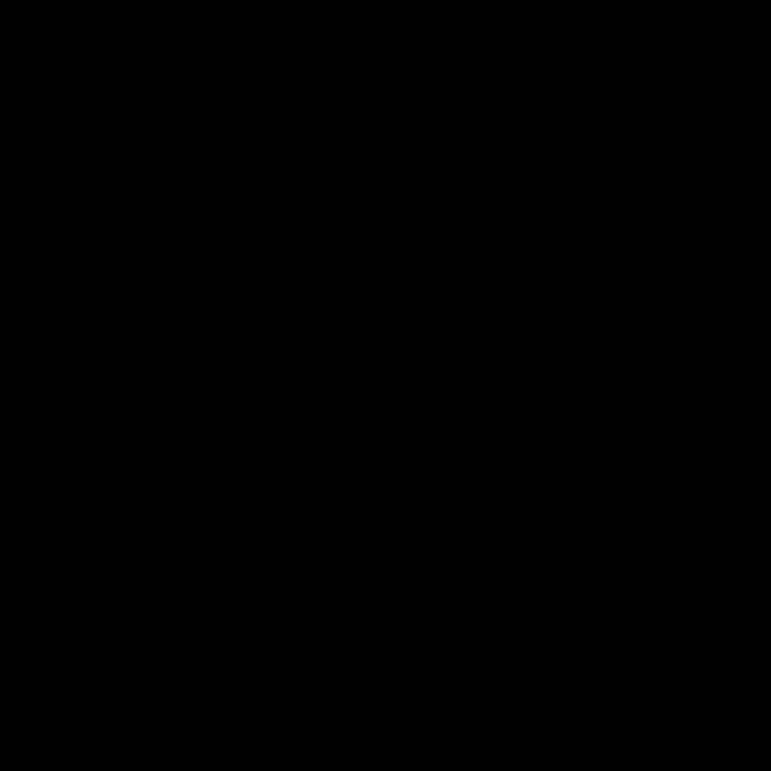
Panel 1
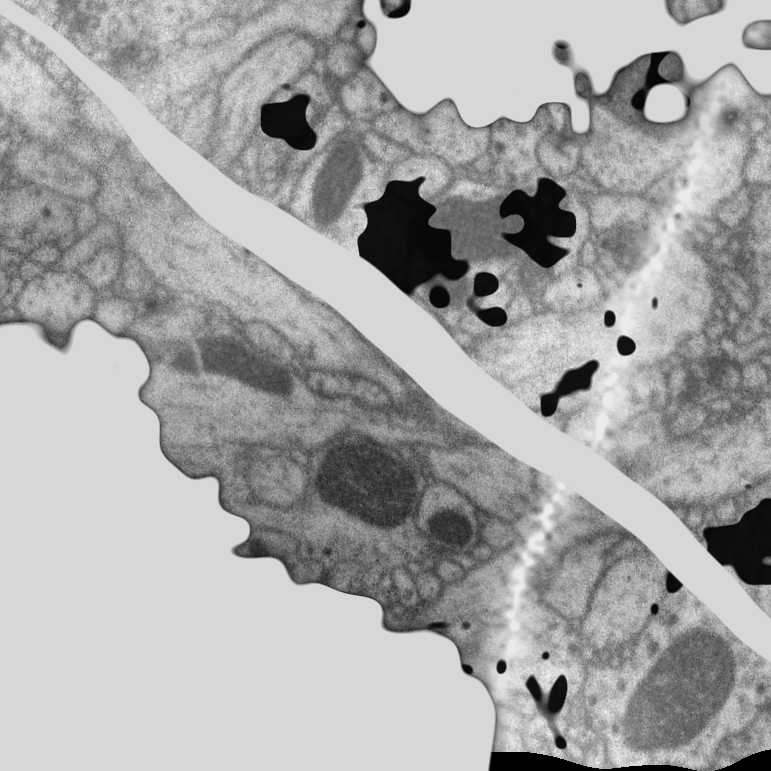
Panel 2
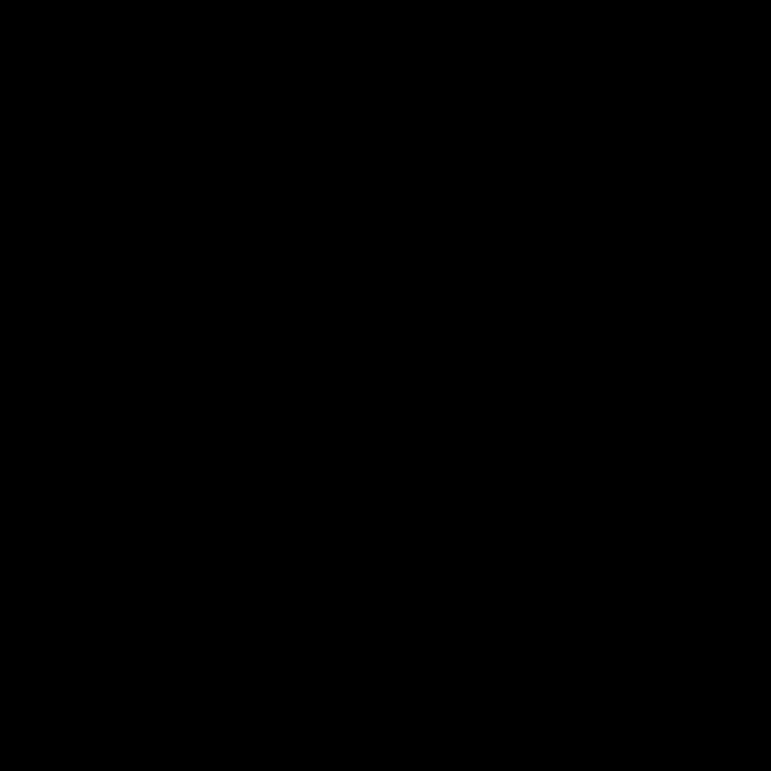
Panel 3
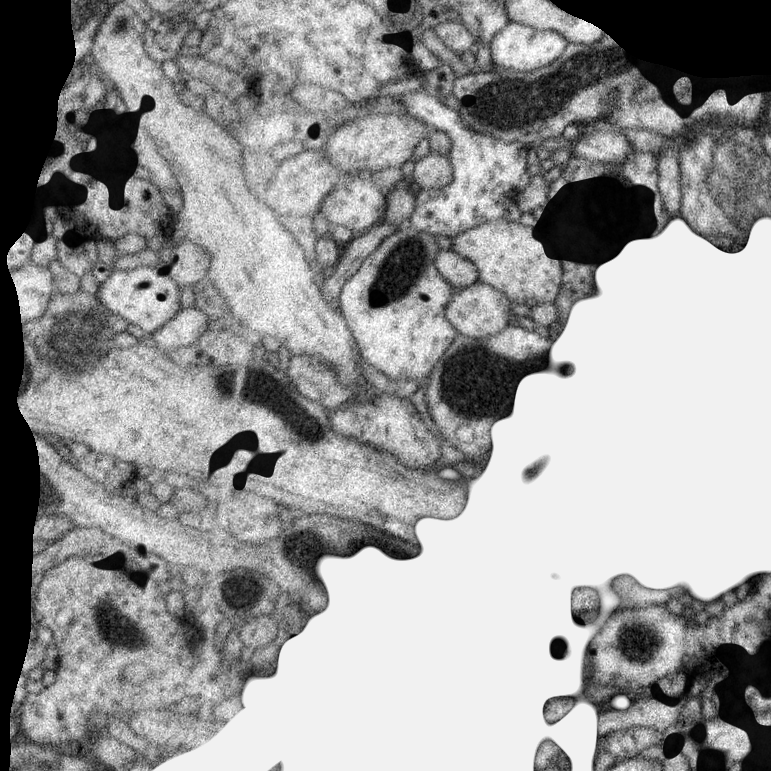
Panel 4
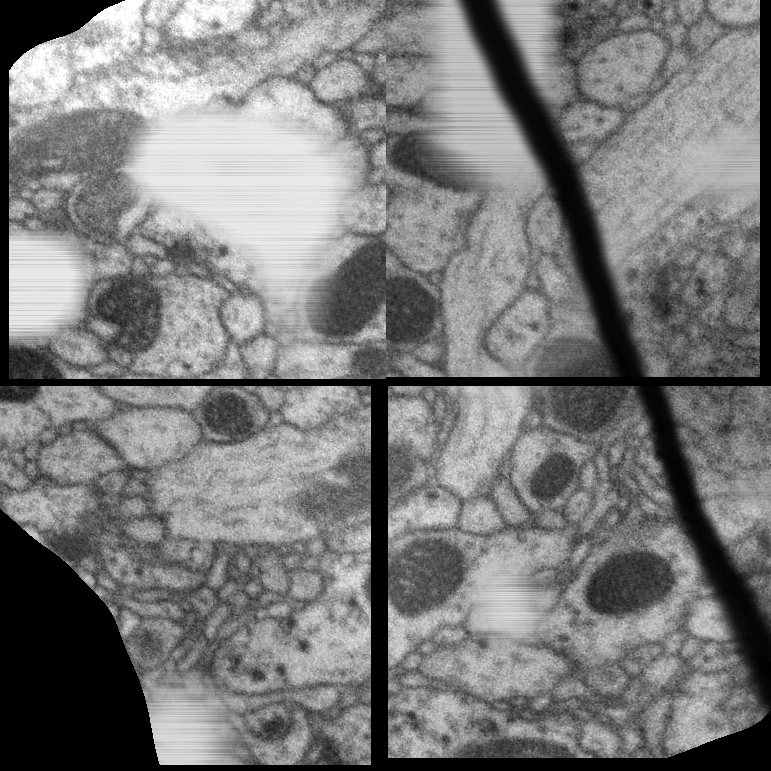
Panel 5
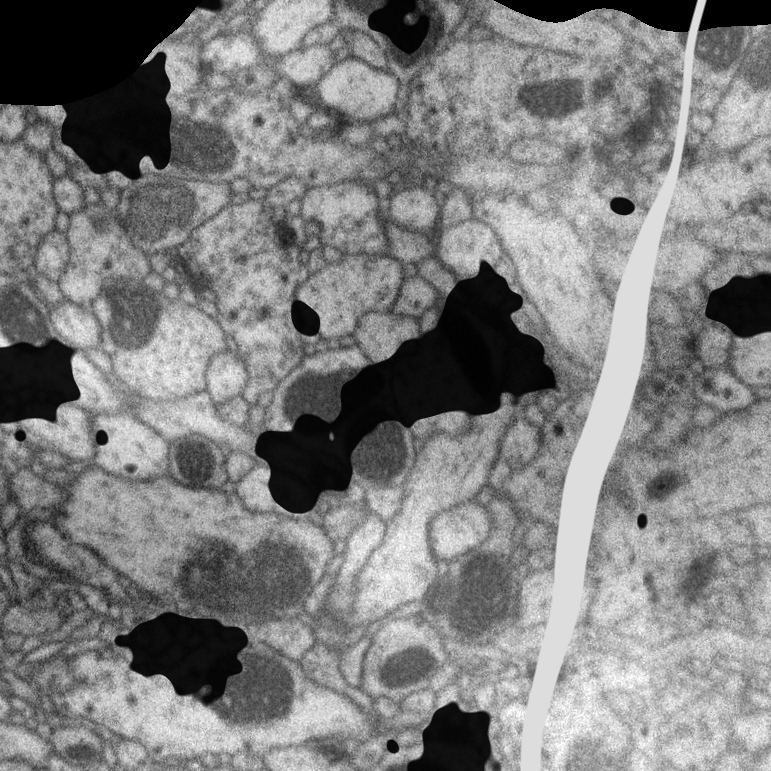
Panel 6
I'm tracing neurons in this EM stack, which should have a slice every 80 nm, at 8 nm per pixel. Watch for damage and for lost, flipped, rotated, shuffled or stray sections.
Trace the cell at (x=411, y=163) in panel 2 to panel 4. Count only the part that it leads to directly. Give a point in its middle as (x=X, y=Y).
(x=482, y=311)

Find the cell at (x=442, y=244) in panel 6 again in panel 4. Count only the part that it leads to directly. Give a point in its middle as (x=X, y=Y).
(x=360, y=205)

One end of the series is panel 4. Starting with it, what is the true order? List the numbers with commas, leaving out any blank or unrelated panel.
4, 2, 5, 6

